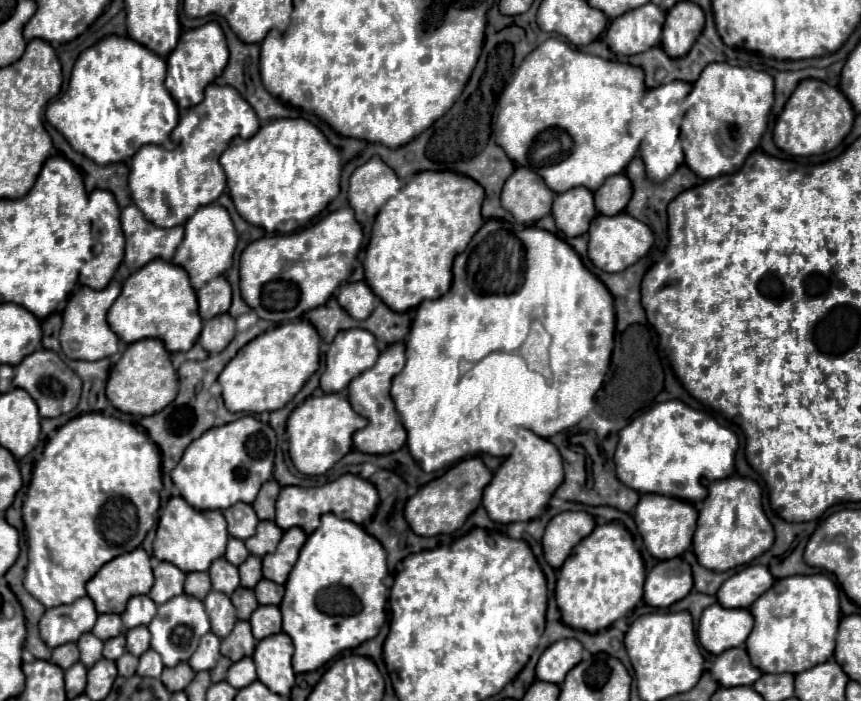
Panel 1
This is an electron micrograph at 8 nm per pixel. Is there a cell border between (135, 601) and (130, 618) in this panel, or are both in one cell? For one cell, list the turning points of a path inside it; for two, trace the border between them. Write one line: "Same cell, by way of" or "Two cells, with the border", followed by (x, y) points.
Same cell, by way of (135, 610)

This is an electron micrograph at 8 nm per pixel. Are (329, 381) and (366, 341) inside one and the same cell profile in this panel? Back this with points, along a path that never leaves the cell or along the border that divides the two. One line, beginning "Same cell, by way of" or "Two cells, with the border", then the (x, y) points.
Same cell, by way of (349, 340), (360, 334)

